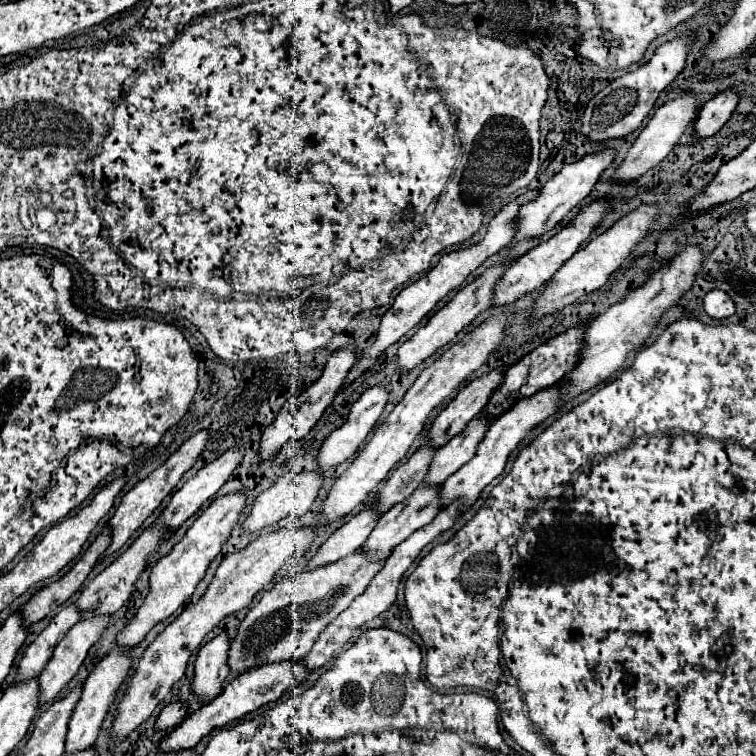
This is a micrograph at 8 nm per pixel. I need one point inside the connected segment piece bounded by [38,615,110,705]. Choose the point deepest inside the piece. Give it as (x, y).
(70, 654)

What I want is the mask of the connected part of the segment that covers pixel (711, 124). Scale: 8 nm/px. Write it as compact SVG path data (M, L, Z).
M730 89L726 93L716 95L706 105L702 105L698 119L694 123L694 135L698 139L706 139L706 137L716 135L722 129L722 125L730 119L736 103L738 103L738 95Z

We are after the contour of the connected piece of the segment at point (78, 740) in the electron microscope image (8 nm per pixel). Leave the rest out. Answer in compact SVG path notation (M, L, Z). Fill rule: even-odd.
M114 649L88 675L88 679L82 685L82 697L78 699L78 703L76 703L76 707L72 711L70 723L68 723L66 753L78 753L78 751L84 751L90 745L94 745L94 741L96 741L96 737L100 733L100 725L102 725L102 721L106 717L106 711L108 711L120 683L128 675L128 669L130 669L130 653L122 653L120 649Z

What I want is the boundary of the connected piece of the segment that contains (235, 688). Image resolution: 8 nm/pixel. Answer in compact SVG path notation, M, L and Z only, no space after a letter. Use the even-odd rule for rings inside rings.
M284 661L284 663L278 663L278 665L262 665L262 669L252 669L250 673L242 673L242 677L236 677L232 679L220 697L216 697L214 701L202 705L198 711L194 711L192 715L188 715L174 731L170 731L160 743L158 743L158 749L162 753L176 753L176 751L184 751L184 749L192 749L204 735L208 735L212 729L216 727L222 727L234 719L240 719L244 717L246 713L252 713L256 711L258 707L270 703L270 701L276 701L282 697L284 691L288 691L294 683L300 683L304 681L306 677L310 675L308 669L302 669L298 663L294 661Z

